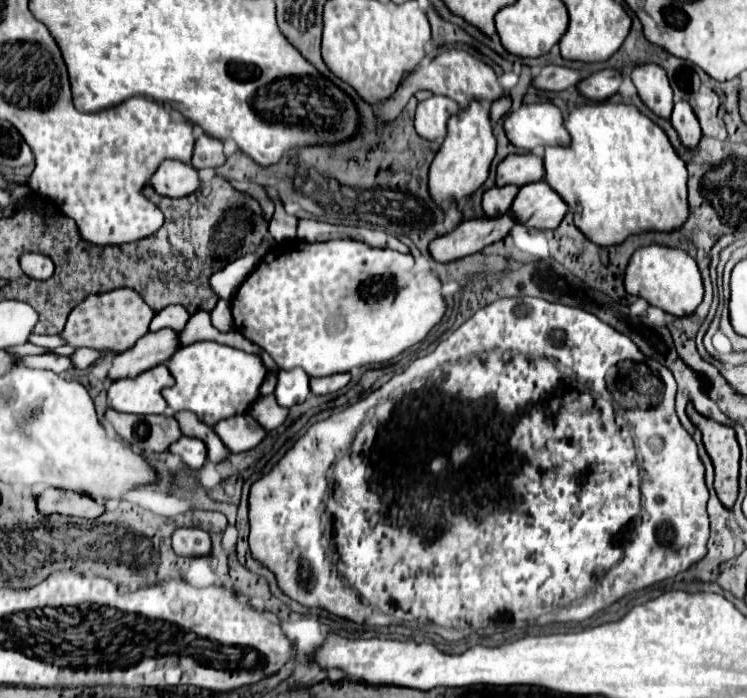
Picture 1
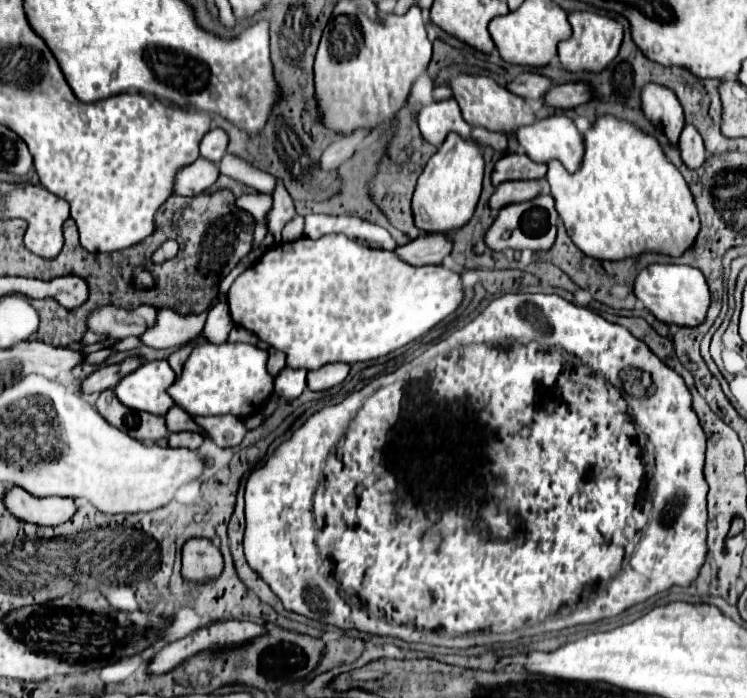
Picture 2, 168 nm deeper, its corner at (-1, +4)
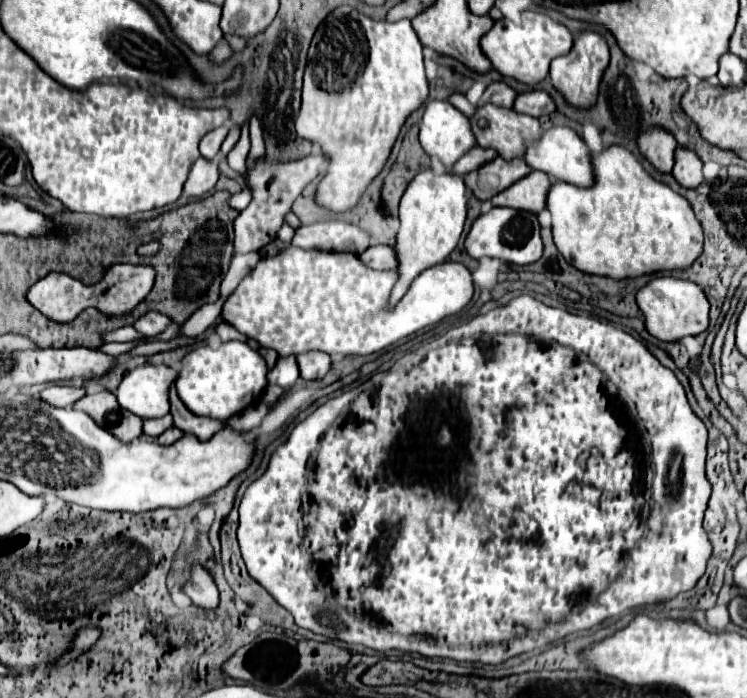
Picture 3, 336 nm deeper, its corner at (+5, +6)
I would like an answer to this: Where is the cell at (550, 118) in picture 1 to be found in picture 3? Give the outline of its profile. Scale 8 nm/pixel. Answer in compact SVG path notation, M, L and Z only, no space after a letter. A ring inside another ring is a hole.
M556 126L556 128L544 130L544 134L538 142L528 144L524 160L530 168L542 170L542 172L550 174L550 178L554 178L554 180L562 180L562 182L582 186L582 188L590 188L594 182L594 168L592 168L590 150L584 144L584 140L572 128L566 128L566 126Z

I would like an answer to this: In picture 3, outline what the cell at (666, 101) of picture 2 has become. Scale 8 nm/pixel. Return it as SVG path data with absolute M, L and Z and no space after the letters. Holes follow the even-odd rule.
M650 130L650 134L642 134L638 140L640 154L662 174L672 172L674 166L674 150L676 142L666 134L666 130Z

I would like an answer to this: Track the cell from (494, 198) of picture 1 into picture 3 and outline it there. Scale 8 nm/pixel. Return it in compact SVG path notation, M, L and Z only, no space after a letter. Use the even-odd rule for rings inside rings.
M530 172L526 178L518 180L514 186L496 194L490 202L494 206L506 206L514 210L524 210L540 214L546 208L546 194L552 186L552 180L546 172Z

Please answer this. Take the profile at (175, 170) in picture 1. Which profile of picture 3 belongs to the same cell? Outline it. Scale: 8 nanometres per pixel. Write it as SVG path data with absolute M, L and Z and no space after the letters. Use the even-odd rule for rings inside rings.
M198 158L190 170L190 176L184 184L186 196L204 196L210 192L218 182L218 162Z

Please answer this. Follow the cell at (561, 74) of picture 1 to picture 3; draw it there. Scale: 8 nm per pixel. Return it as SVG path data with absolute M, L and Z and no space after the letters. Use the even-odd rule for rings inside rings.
M492 82L492 84L484 90L484 94L482 94L478 106L484 106L486 102L490 102L490 104L494 104L494 106L508 108L508 106L514 104L514 98L516 98L516 92L514 92L508 84L504 84L504 82Z

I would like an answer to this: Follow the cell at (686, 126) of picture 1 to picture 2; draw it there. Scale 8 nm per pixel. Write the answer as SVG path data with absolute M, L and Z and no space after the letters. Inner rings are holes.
M686 124L680 140L678 140L678 148L682 154L682 160L688 168L698 168L698 164L704 164L706 160L706 150L704 150L704 142L700 132L696 130L696 126Z

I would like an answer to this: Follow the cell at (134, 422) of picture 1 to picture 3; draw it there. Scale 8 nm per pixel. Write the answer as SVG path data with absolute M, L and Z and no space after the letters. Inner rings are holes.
M108 390L80 398L74 404L74 410L82 410L90 414L90 418L100 428L104 428L122 442L132 442L142 434L142 418L130 414L128 410L122 410L118 406L116 396Z

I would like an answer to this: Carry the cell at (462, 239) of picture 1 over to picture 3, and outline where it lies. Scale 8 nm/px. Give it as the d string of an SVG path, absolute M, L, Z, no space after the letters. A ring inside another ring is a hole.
M368 246L360 256L360 262L372 270L394 270L396 268L396 254L390 246Z

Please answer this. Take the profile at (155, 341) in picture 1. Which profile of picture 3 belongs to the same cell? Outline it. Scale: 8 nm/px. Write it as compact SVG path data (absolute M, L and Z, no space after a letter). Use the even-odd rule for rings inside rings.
M50 386L40 392L40 400L48 402L54 408L68 408L82 396L84 388L74 388L74 386Z

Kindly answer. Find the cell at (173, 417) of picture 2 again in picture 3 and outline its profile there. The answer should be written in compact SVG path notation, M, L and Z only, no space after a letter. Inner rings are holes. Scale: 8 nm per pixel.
M166 414L166 416L162 416L162 418L144 420L142 432L144 432L146 436L152 436L152 438L156 438L156 436L160 436L164 430L168 430L170 426L172 426L172 416L170 416L170 414Z

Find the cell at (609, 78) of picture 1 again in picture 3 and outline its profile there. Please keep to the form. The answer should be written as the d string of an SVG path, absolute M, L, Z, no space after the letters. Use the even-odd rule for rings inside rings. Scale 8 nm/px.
M534 90L534 92L526 92L526 94L520 94L516 100L514 100L514 106L512 110L518 112L518 114L528 114L528 116L534 116L534 118L540 118L540 116L546 116L550 112L554 112L554 102L552 98L542 92L542 90Z

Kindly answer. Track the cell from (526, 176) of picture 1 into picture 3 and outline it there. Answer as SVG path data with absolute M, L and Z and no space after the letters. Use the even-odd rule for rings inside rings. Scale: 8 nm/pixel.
M498 156L496 160L484 164L476 172L468 172L464 176L464 184L478 200L484 202L484 200L490 200L492 196L500 194L508 186L512 186L526 174L530 174L530 168L526 166L524 160L506 162Z

